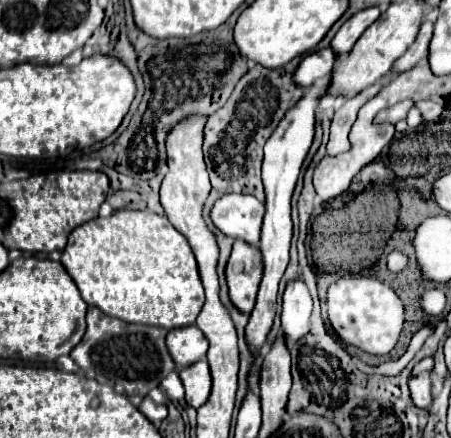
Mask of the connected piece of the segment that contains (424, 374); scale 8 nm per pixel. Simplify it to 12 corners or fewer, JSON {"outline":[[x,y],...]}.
{"outline":[[433,357],[413,369],[409,387],[417,407],[429,407]]}

